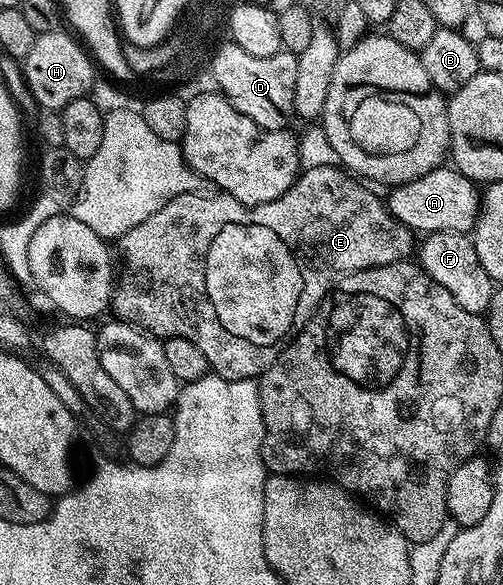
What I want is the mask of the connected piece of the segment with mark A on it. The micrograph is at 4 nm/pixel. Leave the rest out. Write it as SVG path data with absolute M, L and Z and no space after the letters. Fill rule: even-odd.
M444 165L435 171L425 173L425 177L417 177L417 181L392 186L390 191L391 196L386 196L385 202L391 216L416 233L433 231L467 233L474 228L475 218L479 216L480 188L451 165Z

